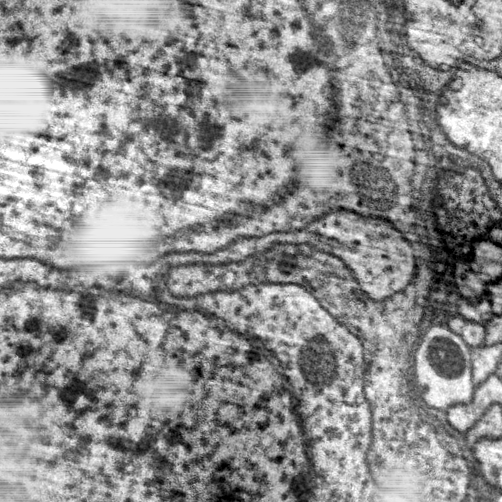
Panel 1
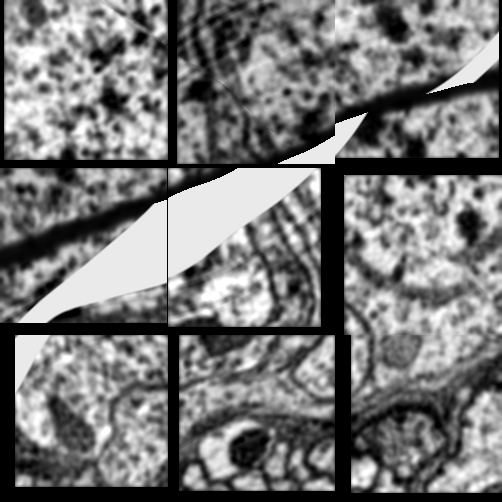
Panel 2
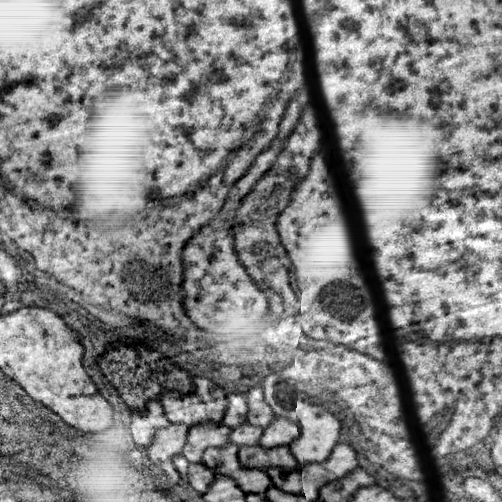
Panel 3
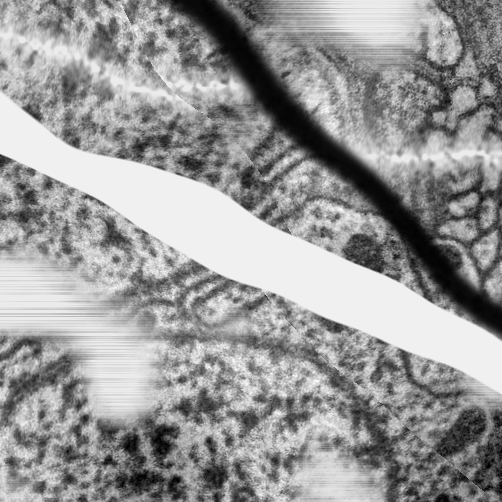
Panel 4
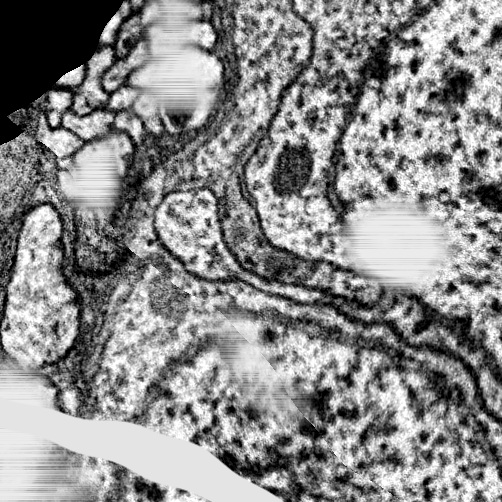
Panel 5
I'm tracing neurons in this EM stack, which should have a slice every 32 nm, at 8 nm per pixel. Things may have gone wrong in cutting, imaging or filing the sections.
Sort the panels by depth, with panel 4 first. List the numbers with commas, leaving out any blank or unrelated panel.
4, 3, 5, 2, 1

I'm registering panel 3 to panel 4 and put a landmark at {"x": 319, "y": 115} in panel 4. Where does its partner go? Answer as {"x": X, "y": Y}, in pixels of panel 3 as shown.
{"x": 133, "y": 305}

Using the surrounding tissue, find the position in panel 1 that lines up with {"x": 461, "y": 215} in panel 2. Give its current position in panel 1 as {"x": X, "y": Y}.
{"x": 293, "y": 67}

